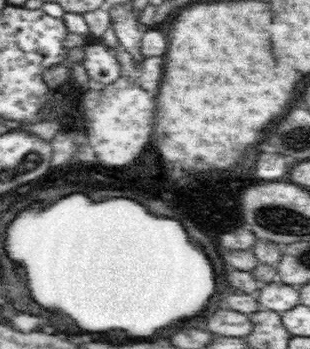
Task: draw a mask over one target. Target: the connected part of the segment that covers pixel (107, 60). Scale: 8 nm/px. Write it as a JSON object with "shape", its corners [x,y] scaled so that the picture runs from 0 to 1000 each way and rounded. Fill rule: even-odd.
{"shape":[[[342,126],[274,129],[268,172],[287,223],[332,241],[365,241],[400,215],[387,166]]]}

